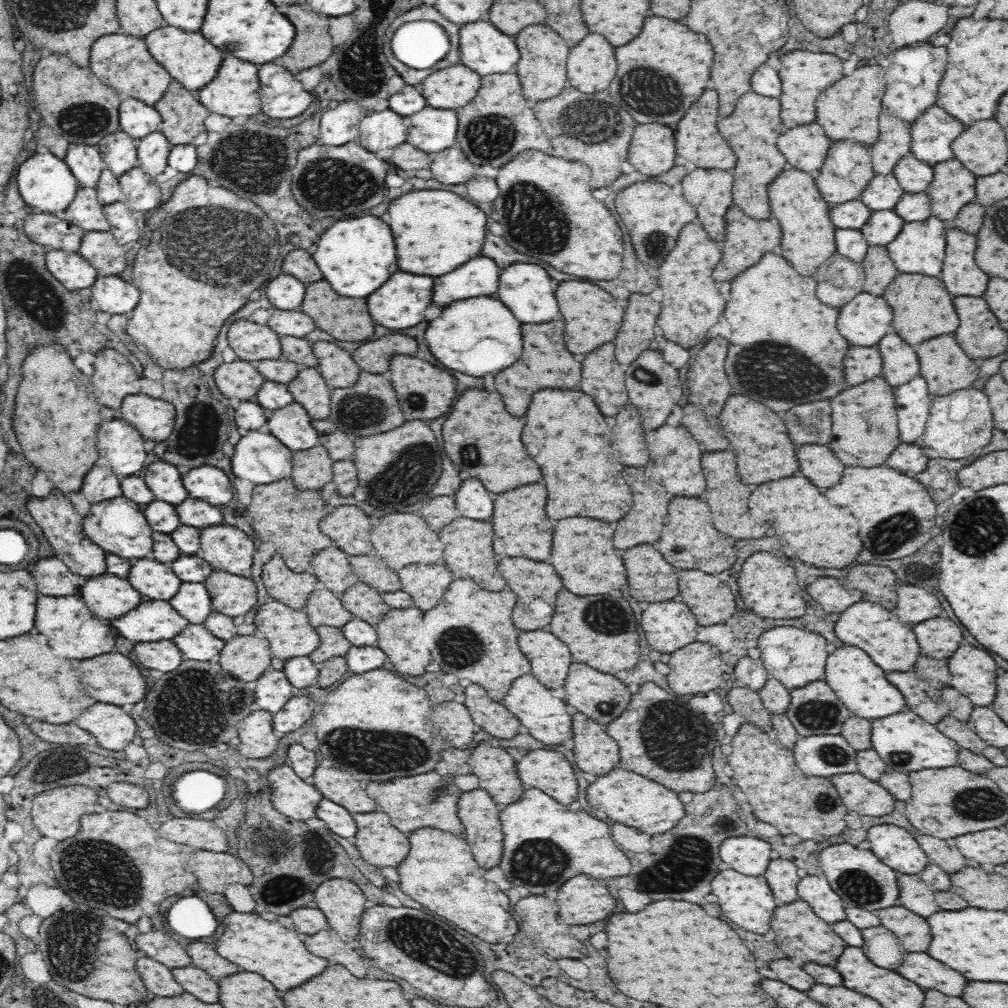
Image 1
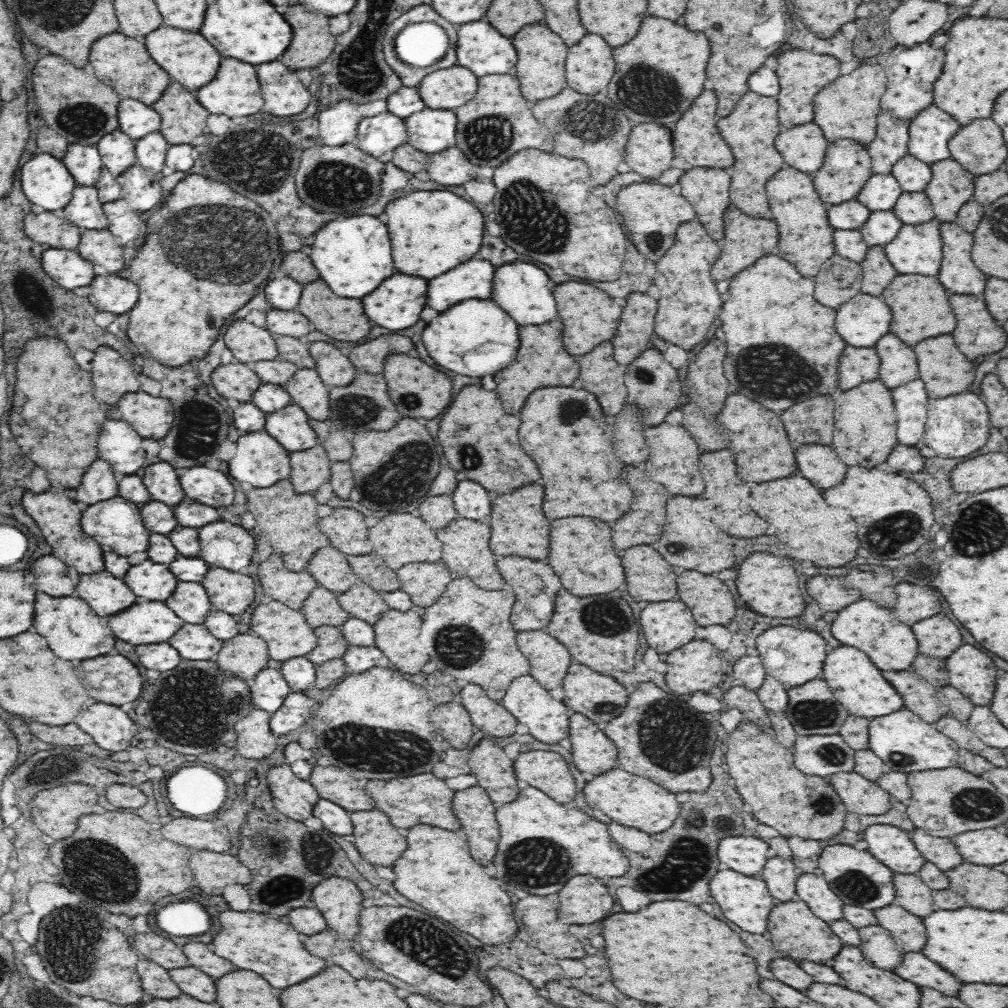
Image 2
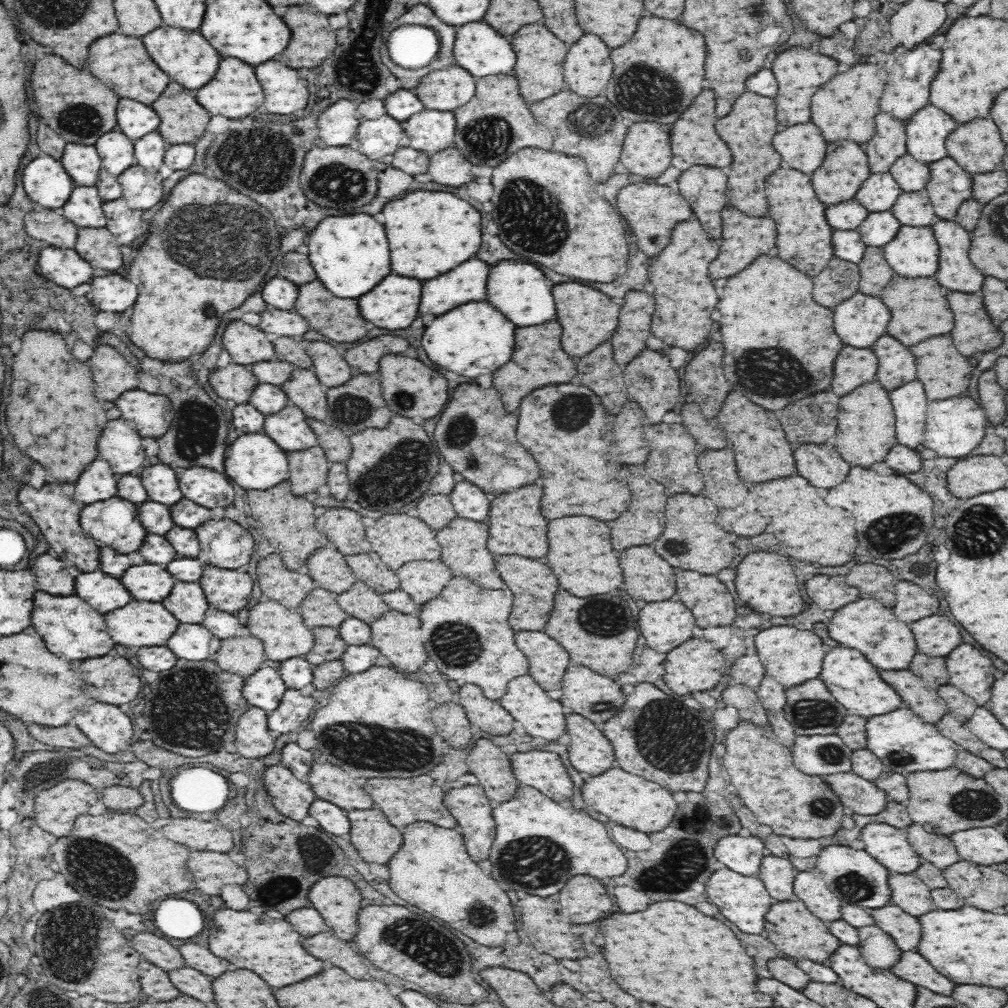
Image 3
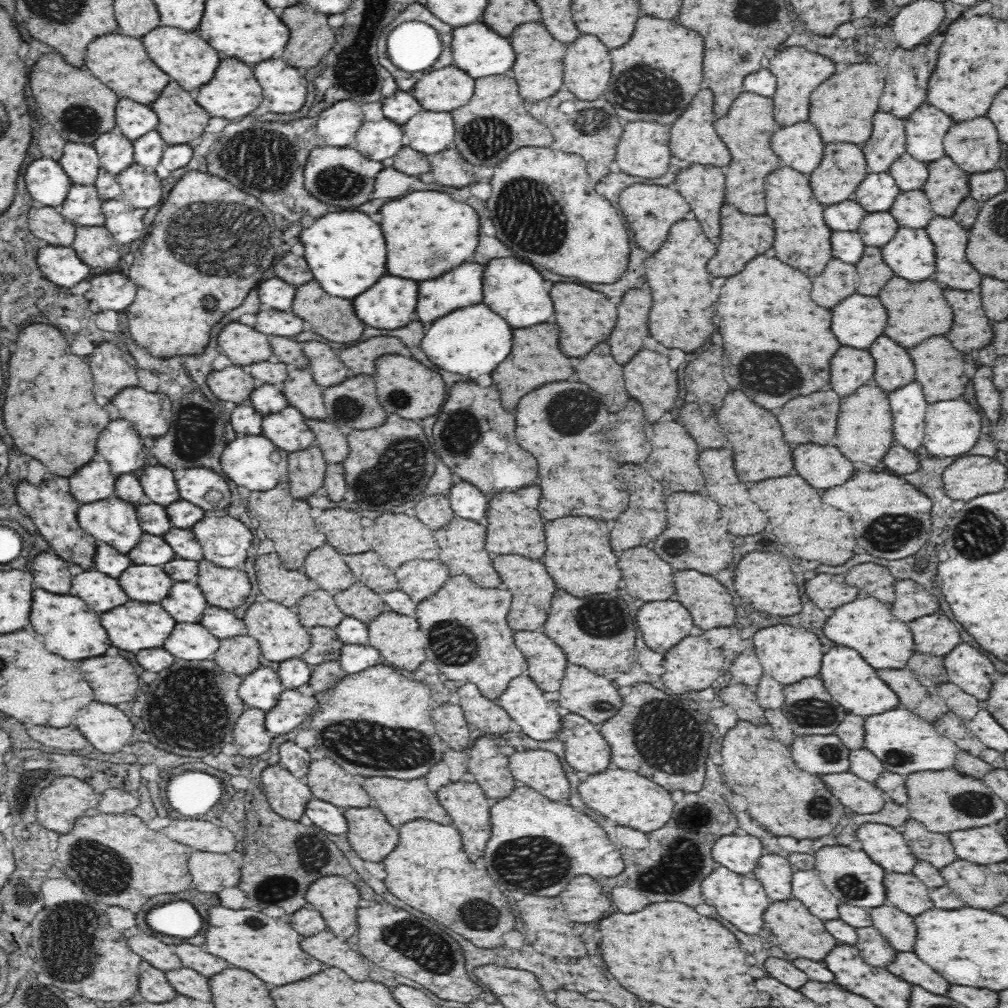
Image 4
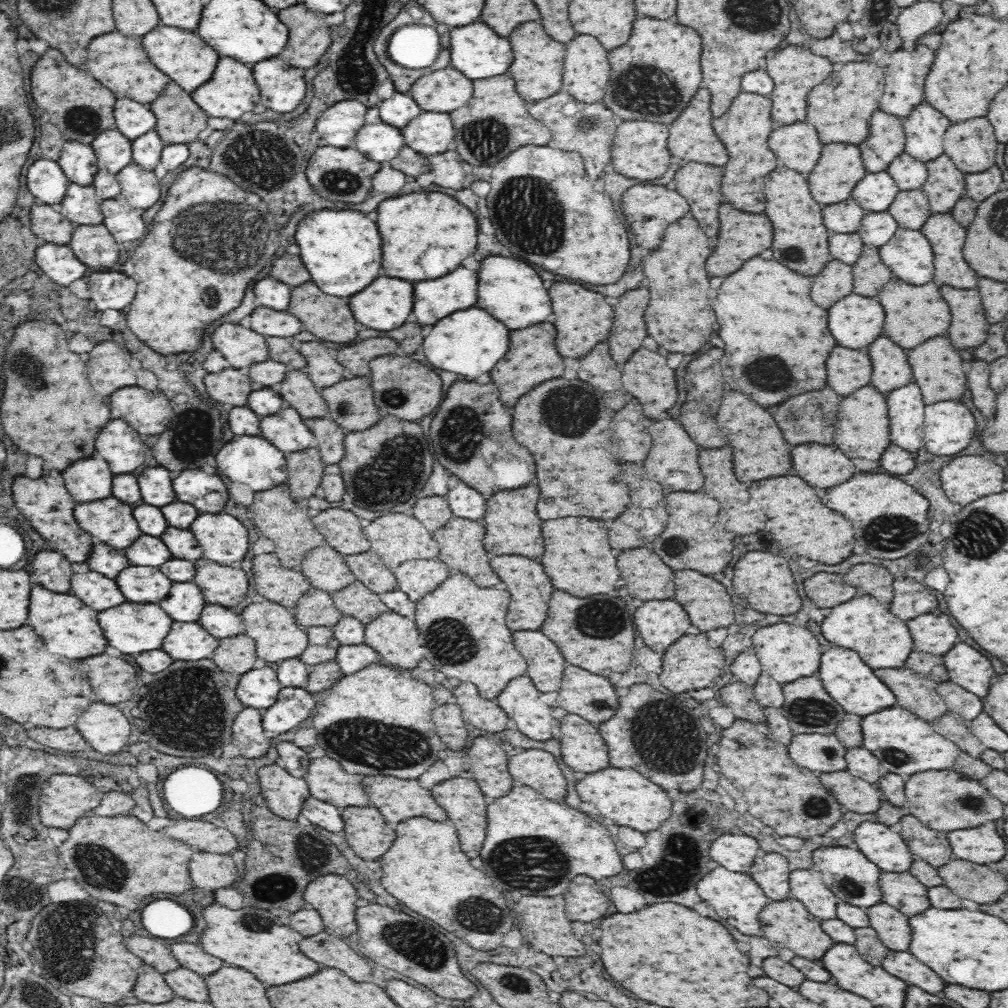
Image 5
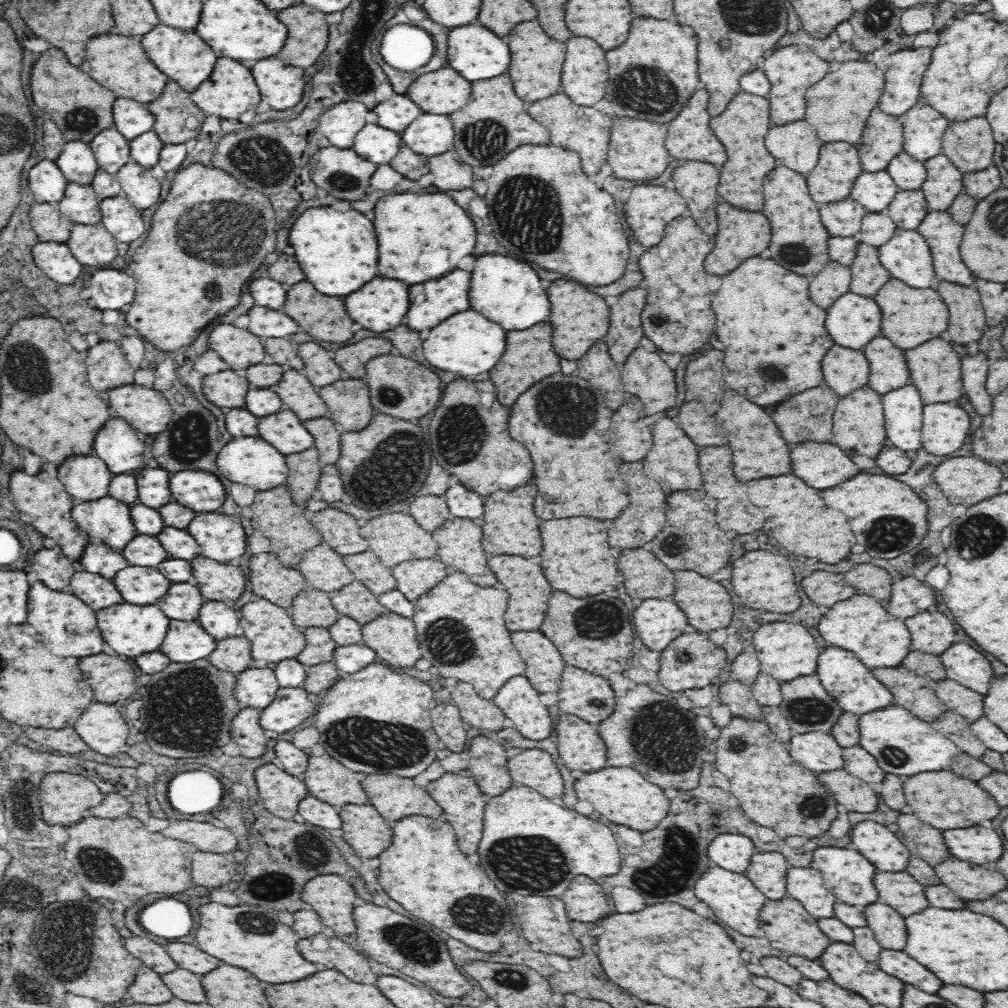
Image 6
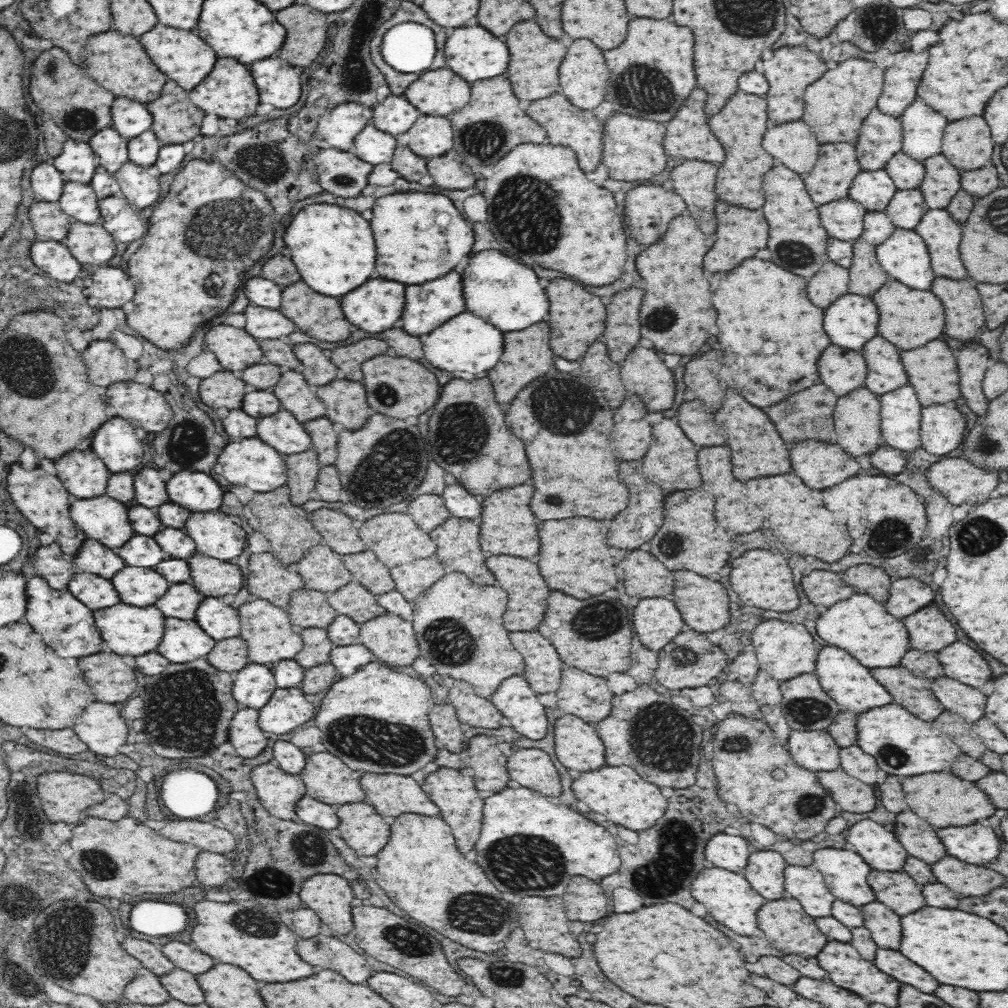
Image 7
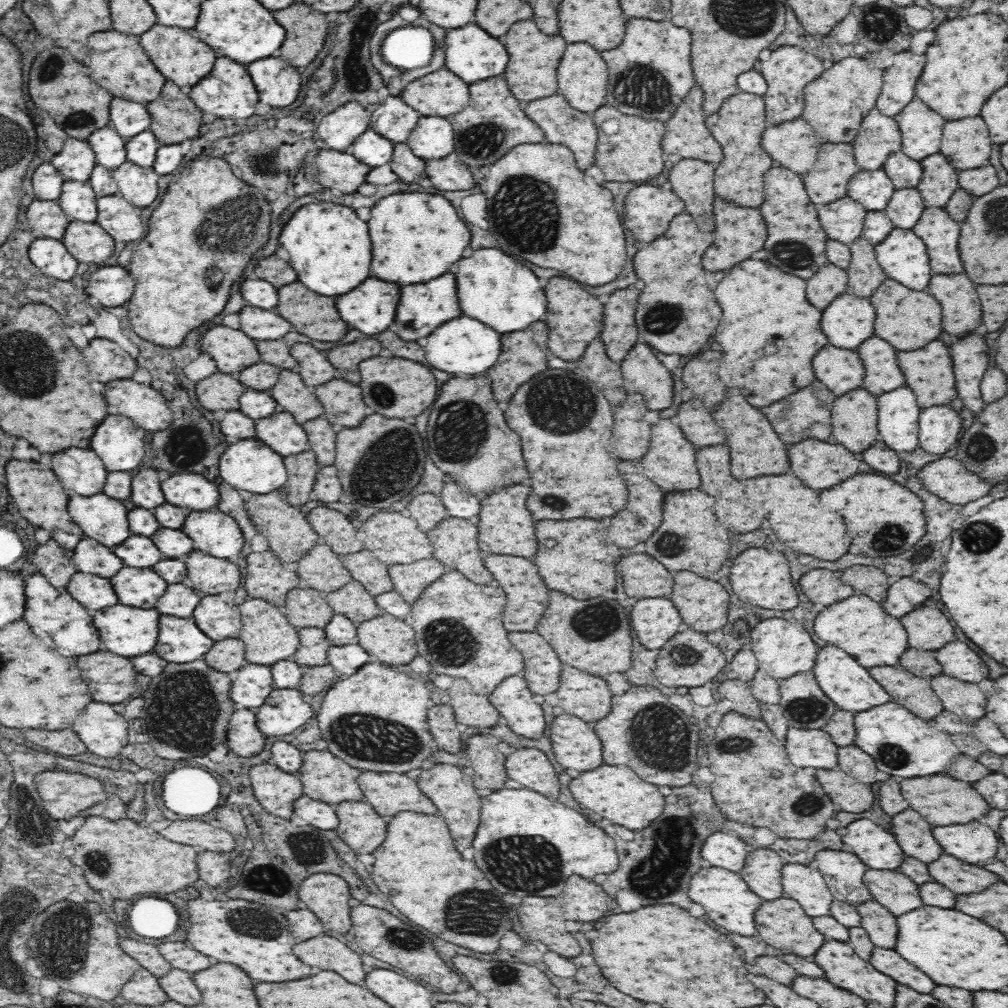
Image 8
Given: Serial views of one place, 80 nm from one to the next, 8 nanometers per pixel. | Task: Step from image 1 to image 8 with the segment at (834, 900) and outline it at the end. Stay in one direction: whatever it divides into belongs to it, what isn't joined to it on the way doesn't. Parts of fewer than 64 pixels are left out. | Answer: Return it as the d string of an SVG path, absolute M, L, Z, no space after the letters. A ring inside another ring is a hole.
M785 862L782 868L784 896L797 900L811 917L828 916L834 896L822 873L813 866Z

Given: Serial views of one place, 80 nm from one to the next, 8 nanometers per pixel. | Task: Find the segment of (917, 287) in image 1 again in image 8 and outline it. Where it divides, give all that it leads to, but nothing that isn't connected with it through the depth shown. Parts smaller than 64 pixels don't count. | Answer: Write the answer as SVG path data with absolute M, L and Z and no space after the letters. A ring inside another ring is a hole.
M886 280L884 286L880 286L872 296L872 304L876 306L878 314L876 334L892 342L892 346L896 346L898 350L918 350L920 346L926 346L928 342L936 340L942 332L940 302L926 292L910 290L896 280Z

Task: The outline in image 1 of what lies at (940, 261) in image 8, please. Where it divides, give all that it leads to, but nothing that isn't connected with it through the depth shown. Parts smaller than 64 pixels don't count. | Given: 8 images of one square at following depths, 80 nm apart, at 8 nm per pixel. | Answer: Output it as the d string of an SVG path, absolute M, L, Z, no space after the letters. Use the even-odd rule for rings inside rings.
M948 230L942 282L954 296L982 296L990 276L976 266L976 238L962 230Z

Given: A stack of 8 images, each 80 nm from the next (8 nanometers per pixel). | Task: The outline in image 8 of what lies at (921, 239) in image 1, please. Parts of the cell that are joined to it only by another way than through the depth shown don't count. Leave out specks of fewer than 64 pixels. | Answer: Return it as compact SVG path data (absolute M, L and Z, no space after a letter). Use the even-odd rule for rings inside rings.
M894 227L892 233L875 246L875 255L890 278L912 290L924 290L932 280L928 250L913 229Z

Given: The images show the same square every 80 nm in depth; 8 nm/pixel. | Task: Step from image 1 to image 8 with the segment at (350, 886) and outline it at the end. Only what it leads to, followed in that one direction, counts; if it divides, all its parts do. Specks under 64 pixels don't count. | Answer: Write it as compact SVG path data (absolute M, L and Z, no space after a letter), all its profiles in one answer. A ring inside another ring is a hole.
M330 873L312 874L301 882L298 896L323 923L329 924L331 930L346 936L350 928L353 928L351 907L348 905L348 900L352 898L350 886L341 876Z

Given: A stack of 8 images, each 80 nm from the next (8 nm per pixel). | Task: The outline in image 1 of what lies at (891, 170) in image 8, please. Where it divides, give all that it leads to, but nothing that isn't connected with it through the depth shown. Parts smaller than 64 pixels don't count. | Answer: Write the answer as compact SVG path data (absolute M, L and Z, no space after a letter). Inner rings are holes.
M912 152L896 164L893 174L908 193L926 192L934 178L933 165L918 160Z

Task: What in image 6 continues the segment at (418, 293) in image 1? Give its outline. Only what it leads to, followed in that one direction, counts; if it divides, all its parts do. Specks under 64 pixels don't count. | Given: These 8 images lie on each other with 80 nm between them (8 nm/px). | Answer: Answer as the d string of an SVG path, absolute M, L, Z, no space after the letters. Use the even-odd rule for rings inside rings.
M374 278L368 286L346 298L356 322L374 332L394 330L410 310L410 286L394 278Z

